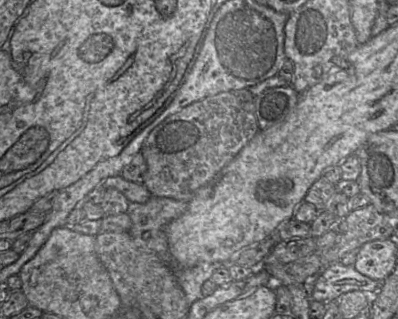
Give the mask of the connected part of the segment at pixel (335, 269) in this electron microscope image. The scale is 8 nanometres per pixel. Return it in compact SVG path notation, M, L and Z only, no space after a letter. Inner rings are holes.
M340 262L330 265L329 278L315 279L311 299L327 303L336 301L340 295L349 291L377 292L381 282L364 276L354 265L345 266Z

